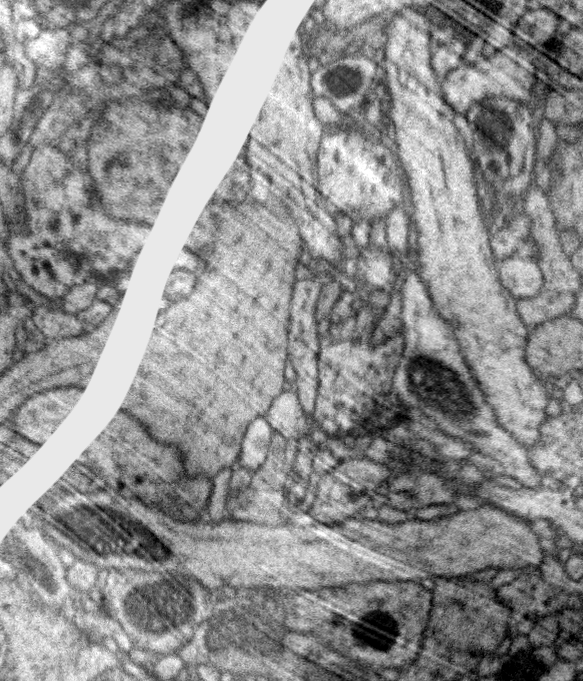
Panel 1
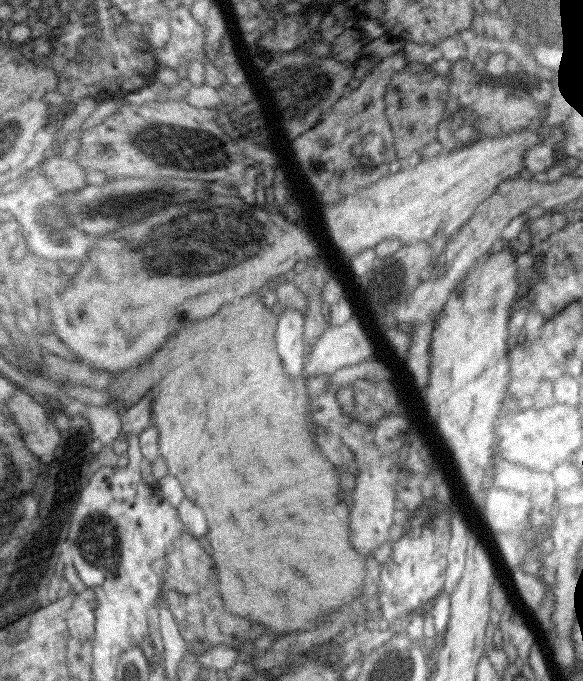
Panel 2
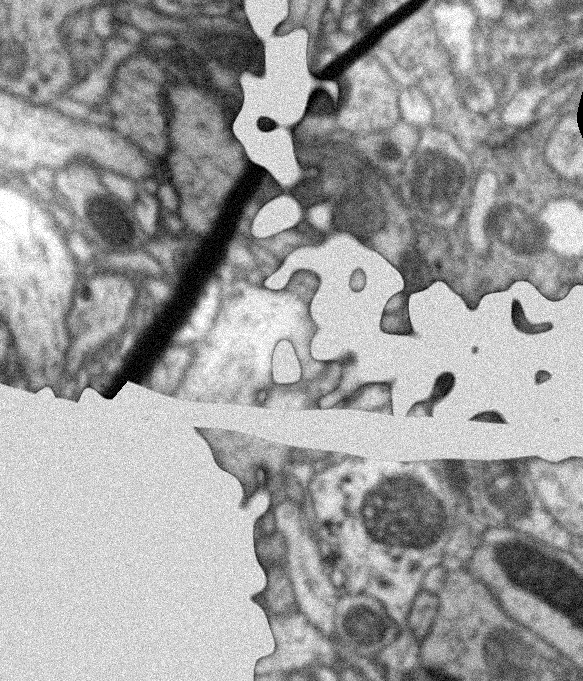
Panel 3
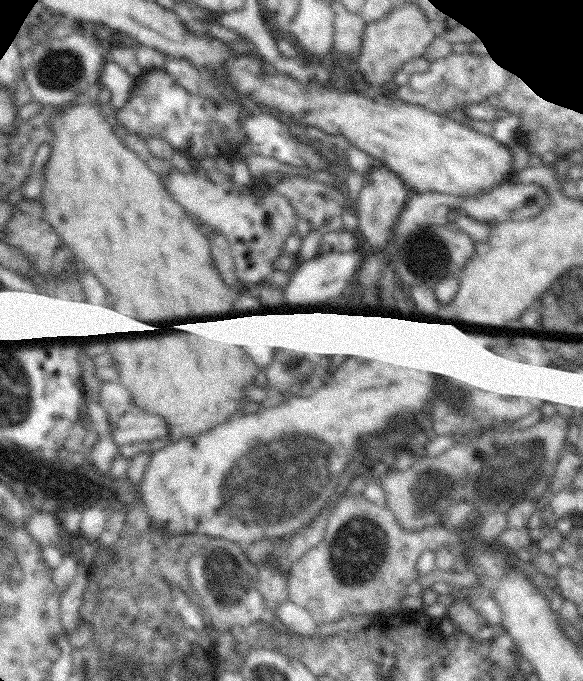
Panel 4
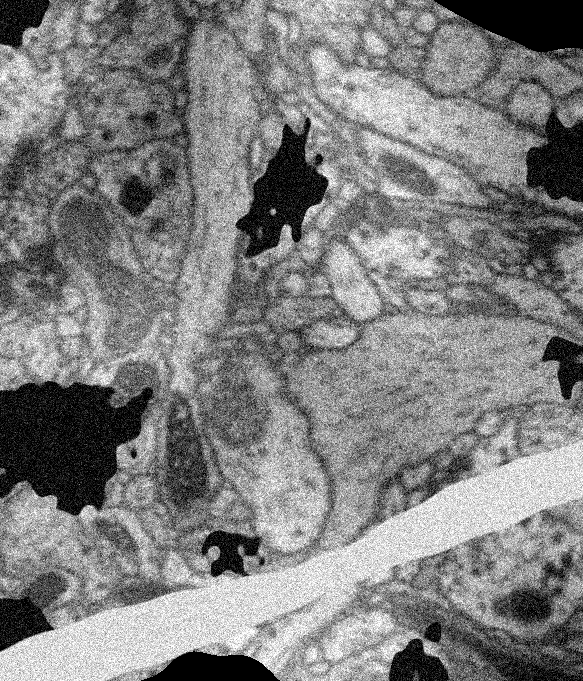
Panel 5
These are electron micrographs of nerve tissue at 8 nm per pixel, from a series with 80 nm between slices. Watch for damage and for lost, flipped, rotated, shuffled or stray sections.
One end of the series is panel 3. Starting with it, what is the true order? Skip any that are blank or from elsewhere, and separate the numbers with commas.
3, 4, 2, 5, 1

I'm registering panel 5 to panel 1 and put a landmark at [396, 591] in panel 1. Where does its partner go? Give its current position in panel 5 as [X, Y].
[176, 180]

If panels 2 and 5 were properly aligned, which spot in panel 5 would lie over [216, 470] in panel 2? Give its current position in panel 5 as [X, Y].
[462, 390]

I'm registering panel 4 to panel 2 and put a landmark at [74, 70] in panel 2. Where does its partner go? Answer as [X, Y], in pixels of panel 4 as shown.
[360, 677]

